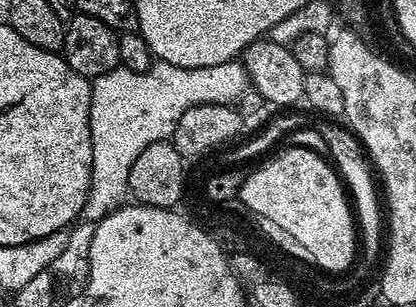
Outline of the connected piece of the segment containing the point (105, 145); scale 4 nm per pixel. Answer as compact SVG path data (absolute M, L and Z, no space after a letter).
M153 63L153 66L145 73L145 78L141 81L141 97L145 100L145 105L149 108L149 113L129 113L129 73L125 67L112 69L107 75L94 77L91 81L93 94L91 95L91 143L93 144L93 159L91 161L91 187L89 188L89 201L85 205L84 216L90 217L93 223L99 222L108 213L113 212L126 200L129 193L129 176L131 175L131 163L139 159L143 152L143 147L151 143L169 141L173 136L177 120L184 113L191 111L191 107L200 105L225 105L225 97L217 97L213 89L201 89L197 85L201 77L197 77L194 69L184 69L174 65L164 63Z

